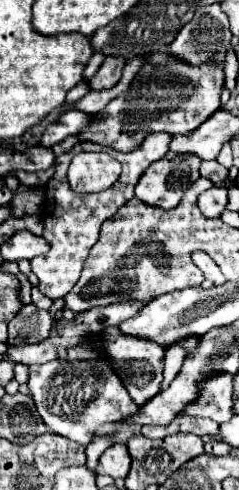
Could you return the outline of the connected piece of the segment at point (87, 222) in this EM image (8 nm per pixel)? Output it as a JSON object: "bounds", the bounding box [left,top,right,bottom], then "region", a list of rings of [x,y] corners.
{"bounds":[31,132,171,300],"region":[[[159,132],[159,134],[149,134],[143,142],[143,148],[139,148],[135,152],[129,152],[129,154],[105,148],[103,152],[109,152],[113,158],[119,160],[119,164],[123,166],[123,174],[119,176],[115,186],[111,186],[109,190],[99,192],[99,194],[89,194],[89,196],[83,196],[83,198],[73,194],[69,184],[67,184],[67,162],[63,162],[61,158],[57,160],[55,174],[47,182],[47,188],[45,188],[47,200],[45,200],[45,210],[43,210],[43,238],[51,244],[51,250],[45,256],[37,256],[37,258],[31,260],[31,270],[39,278],[39,290],[45,296],[55,300],[55,298],[63,298],[63,296],[69,294],[69,290],[79,280],[83,262],[89,256],[91,246],[99,240],[101,224],[107,218],[111,218],[119,210],[119,206],[127,204],[127,200],[133,198],[135,184],[139,182],[143,172],[155,160],[161,160],[167,154],[169,142],[171,142],[171,136],[165,134],[165,132]]]}

